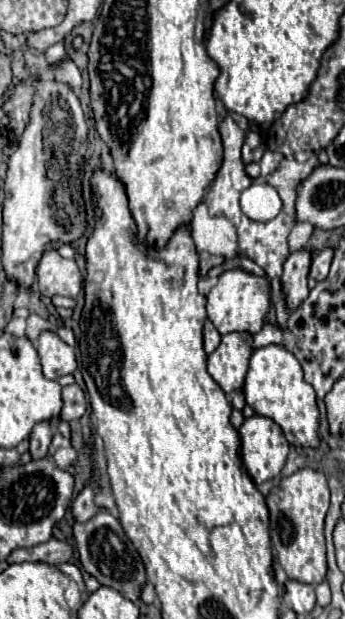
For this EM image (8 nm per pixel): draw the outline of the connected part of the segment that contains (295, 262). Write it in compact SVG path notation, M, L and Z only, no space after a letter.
M301 249L301 251L291 253L283 265L281 285L285 291L287 311L295 311L305 301L305 297L309 295L309 287L307 287L309 261L311 261L311 253Z

